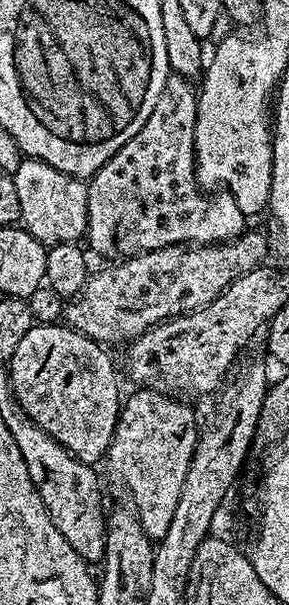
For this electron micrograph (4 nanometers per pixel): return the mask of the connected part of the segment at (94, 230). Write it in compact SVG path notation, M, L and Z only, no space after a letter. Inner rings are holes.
M171 75L164 83L164 91L160 91L160 99L156 99L156 107L152 107L152 115L148 115L148 123L144 123L144 127L140 127L140 131L136 135L132 135L132 139L128 139L128 143L124 143L124 147L120 147L120 151L116 151L116 155L112 155L112 159L108 159L108 163L104 163L94 173L93 177L88 181L88 227L86 228L85 240L90 241L89 248L95 249L98 253L122 253L118 255L137 255L147 253L153 249L163 249L169 245L217 245L224 241L232 241L235 237L241 237L248 228L248 217L240 211L240 207L236 207L236 199L232 199L232 195L225 191L218 191L213 196L207 195L198 184L198 175L194 163L194 132L196 131L196 115L198 114L198 89L193 80L186 80L177 75Z

